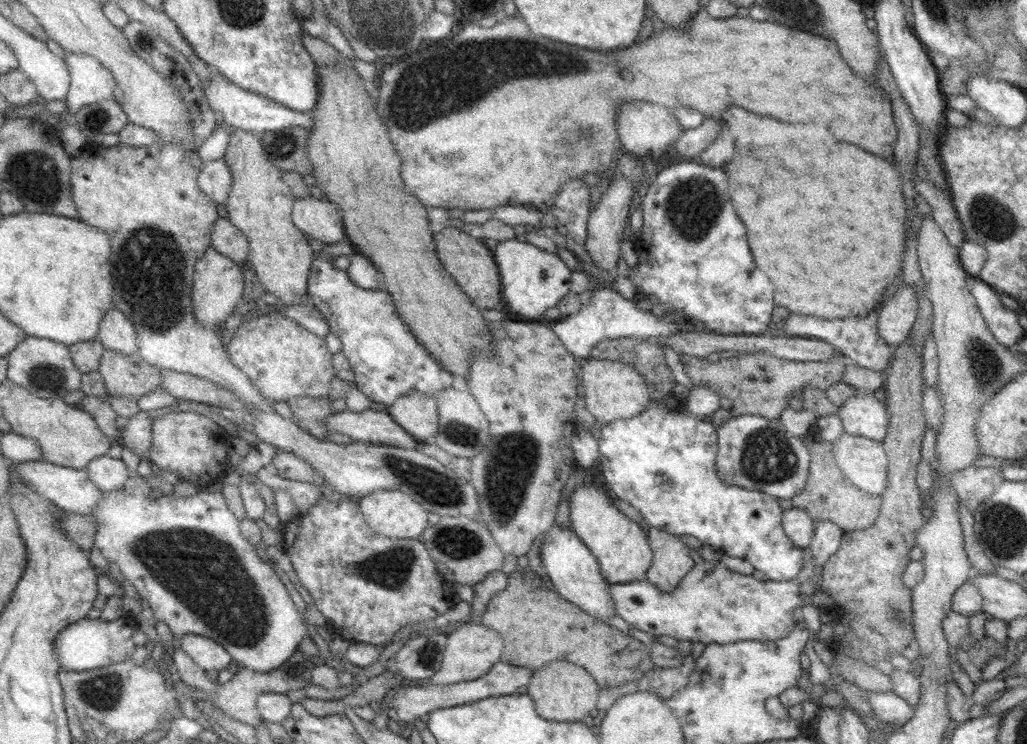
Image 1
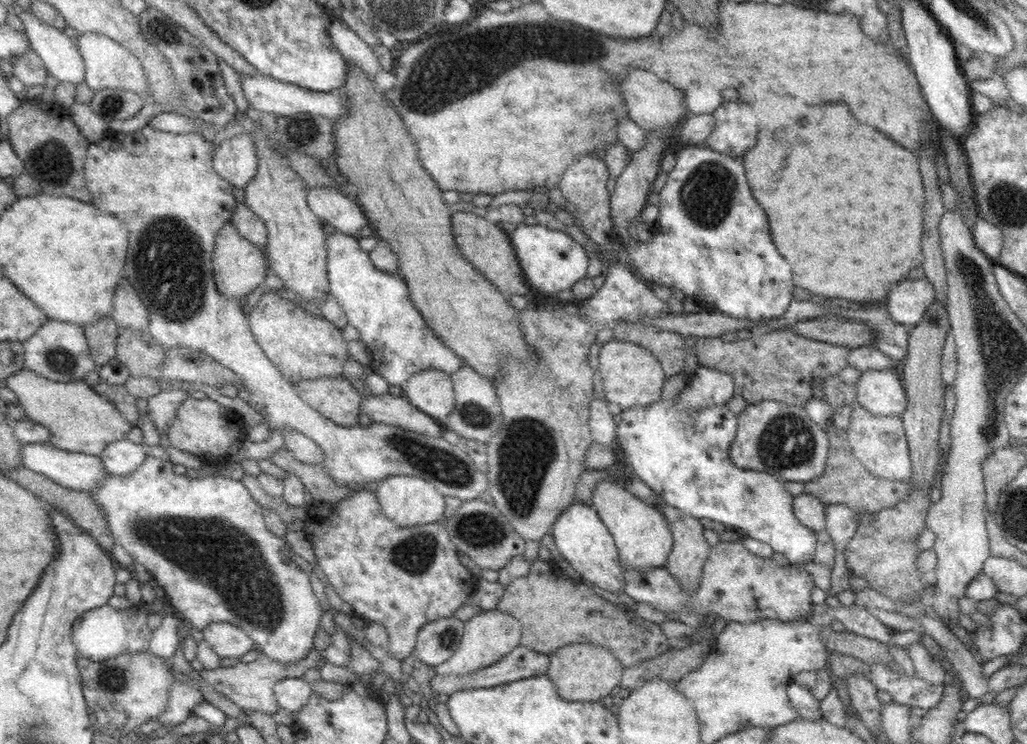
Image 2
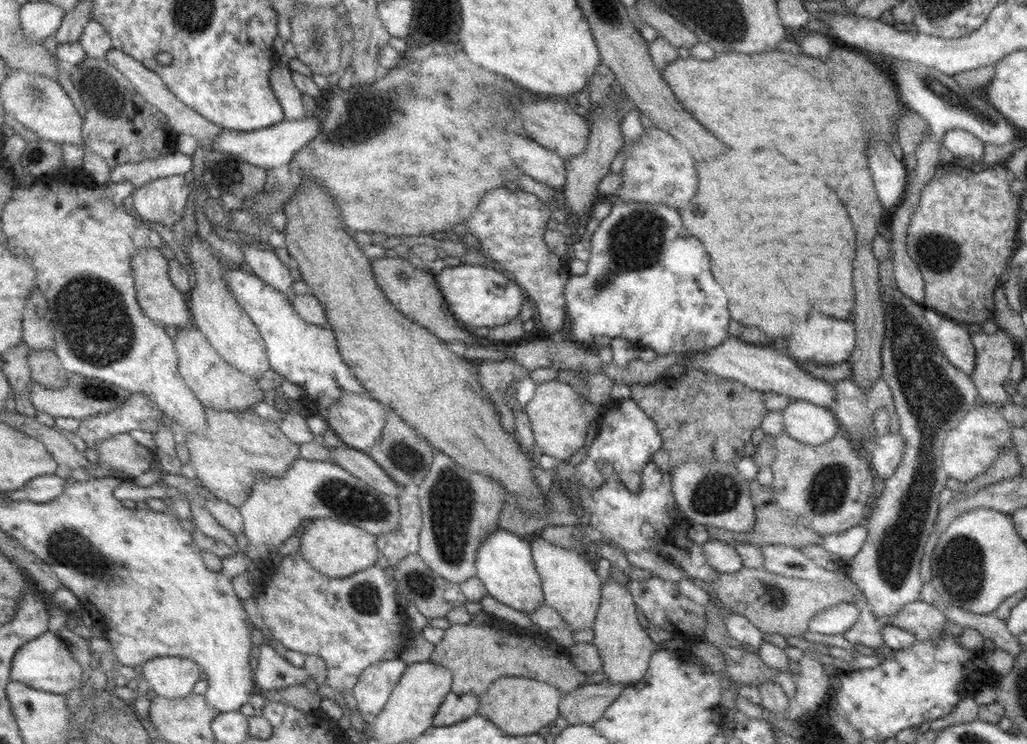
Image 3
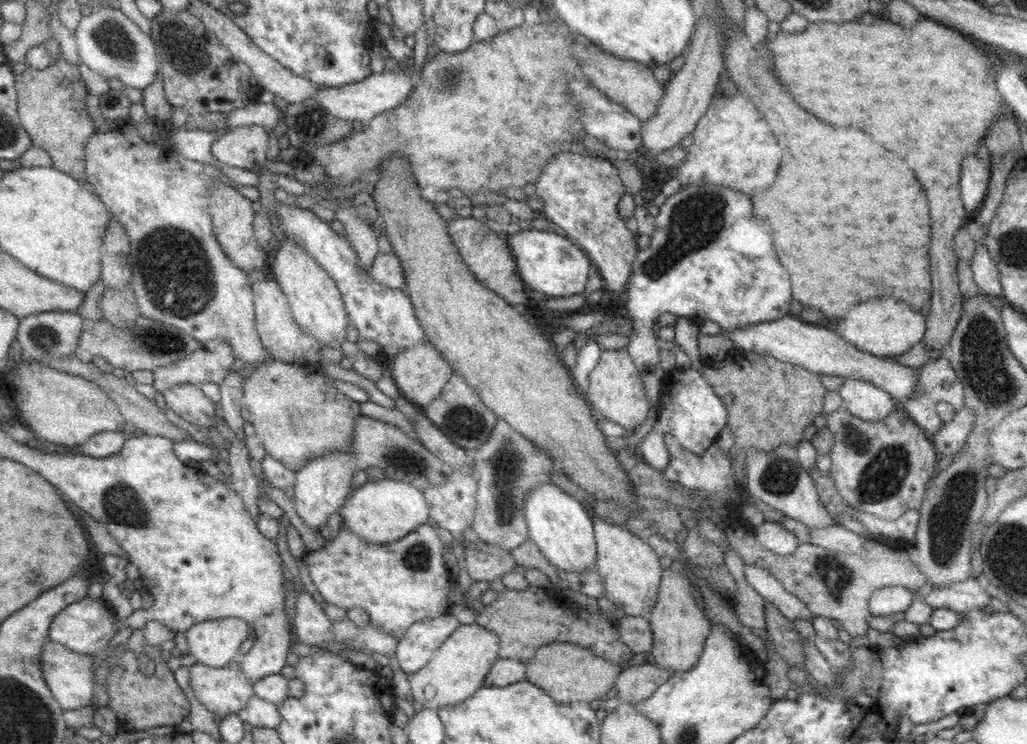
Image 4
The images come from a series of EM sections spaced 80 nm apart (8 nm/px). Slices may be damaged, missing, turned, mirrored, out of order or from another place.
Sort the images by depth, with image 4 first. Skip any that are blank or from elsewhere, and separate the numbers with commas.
4, 3, 2, 1

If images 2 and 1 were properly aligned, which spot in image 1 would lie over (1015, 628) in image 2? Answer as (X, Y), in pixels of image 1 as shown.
(995, 647)

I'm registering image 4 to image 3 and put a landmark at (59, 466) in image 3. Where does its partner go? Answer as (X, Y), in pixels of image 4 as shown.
(126, 419)

